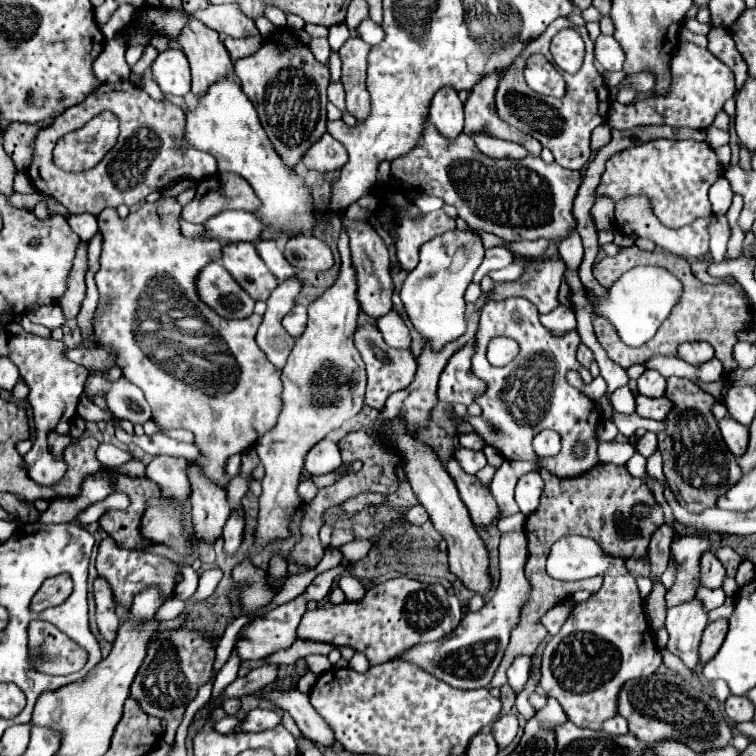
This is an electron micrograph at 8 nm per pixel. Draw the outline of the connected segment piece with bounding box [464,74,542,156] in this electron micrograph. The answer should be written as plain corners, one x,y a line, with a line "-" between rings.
498,74
484,76
484,80
480,80
480,84
476,84
476,88
470,92
470,96
464,104
464,110
466,110
464,134
496,136
500,140
522,144
524,148
528,148
530,154
538,156
542,150
542,144
536,138
520,132
518,128
514,128
510,124
504,124
504,120
498,118
496,106
494,106
494,94
498,88
498,80
500,80

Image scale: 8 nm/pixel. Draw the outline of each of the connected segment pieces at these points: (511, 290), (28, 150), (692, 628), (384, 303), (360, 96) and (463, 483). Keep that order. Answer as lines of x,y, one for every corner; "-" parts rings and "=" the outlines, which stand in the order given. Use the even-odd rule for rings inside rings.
554,258
536,260
526,268
526,274
516,282
500,282
490,292
490,298
502,300
510,294
518,294
536,304
538,312
548,314
560,306
558,288
564,278
564,262
=
46,118
36,124
26,122
10,122
4,130
4,150
14,160
20,172
26,172
34,158
34,140
40,130
52,124
54,118
=
698,600
668,610
666,630
670,634
666,648
676,654
684,666
694,672
698,664
700,636
708,624
708,616
=
340,214
344,228
348,230
350,236
350,248
352,248
352,262
356,266
356,278
358,278
358,300
362,306
362,312
366,312
370,318
382,318
384,314
390,312
392,308
392,276
390,276
390,258
388,258
388,248
384,240
376,234
376,230
366,222
352,222
=
348,38
340,48
342,84
346,90
346,108
360,122
370,112
370,96
366,92
366,56
370,46
360,38
=
450,458
446,462
446,468
458,486
460,498
466,504
474,526
484,530
486,526
494,524
498,518
498,504
496,504
492,492
486,486
482,486
482,482
476,476
466,474
460,468
460,464
456,464
456,460

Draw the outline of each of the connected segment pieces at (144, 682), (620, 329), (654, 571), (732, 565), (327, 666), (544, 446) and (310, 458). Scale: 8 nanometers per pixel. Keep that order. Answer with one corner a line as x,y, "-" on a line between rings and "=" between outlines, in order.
160,630
152,646
148,646
148,656
140,666
136,680
132,682
130,696
144,706
144,712
166,722
164,740
174,742
176,728
182,722
188,702
196,696
198,688
212,678
214,648
198,632
190,630
=
636,266
628,270
622,278
618,278
616,284
612,284
612,288
608,290
608,300
596,304
594,312
606,316
628,346
640,346
656,334
660,324
678,304
680,296
682,282
670,270
662,266
=
666,524
660,526
650,538
650,552
652,552
652,567
650,567
649,578
657,580
666,570
668,554
670,554
670,542
672,542
674,530
=
724,546
724,548
718,548
718,550
716,550
716,556
718,556
718,560
722,562
722,566
726,568
726,576
730,576
730,578
732,578
732,576
736,574
738,564
742,562
740,554
738,554
738,552
734,552
732,548
=
310,655
307,656
306,662
309,670
314,672
317,676
332,669
332,664
328,660
327,656
323,655
=
542,430
540,434
537,434
533,440
533,447
537,450
537,455
540,458
546,458
546,456
556,456
562,448
560,444
560,436
552,430
=
324,438
320,440
308,454
306,454
306,464
304,468
312,474
312,476
318,476
318,474
328,474
332,470
336,470
338,466
342,464
342,458
340,458
340,450
338,450
338,444

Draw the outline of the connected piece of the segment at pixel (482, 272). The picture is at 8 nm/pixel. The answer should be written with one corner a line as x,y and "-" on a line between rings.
494,246
494,248
488,248
486,250
486,256
484,256
484,262
480,264
480,268
476,270
474,274
474,280
480,282
484,276
488,276
488,272
492,270
502,270
506,268
508,264
512,264
512,252
504,246

